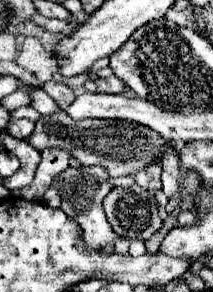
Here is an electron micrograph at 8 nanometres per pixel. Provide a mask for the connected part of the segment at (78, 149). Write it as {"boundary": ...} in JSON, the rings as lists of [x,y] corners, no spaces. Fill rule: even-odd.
{"boundary":[[[58,110],[52,116],[44,116],[36,122],[34,134],[44,132],[44,140],[28,140],[36,150],[46,148],[66,148],[76,156],[82,164],[98,164],[102,168],[108,168],[110,176],[126,176],[136,174],[142,170],[150,160],[162,158],[164,146],[174,146],[168,140],[162,140],[158,132],[146,128],[146,126],[134,126],[130,122],[118,122],[118,120],[72,120],[66,116],[64,110]]]}

